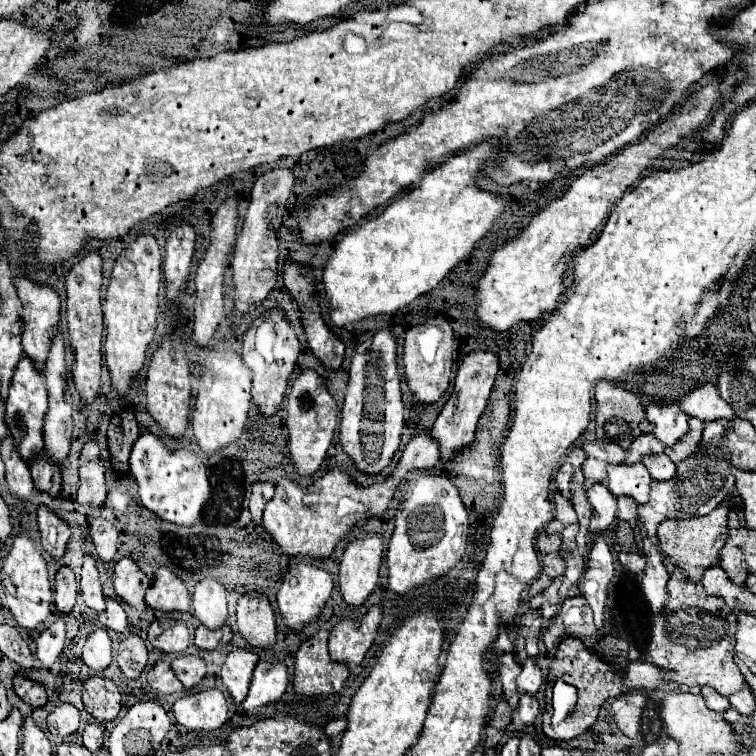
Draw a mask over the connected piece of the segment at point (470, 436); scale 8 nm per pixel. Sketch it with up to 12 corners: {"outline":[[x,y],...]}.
{"outline":[[498,356],[462,358],[446,406],[432,426],[442,460],[474,440]]}

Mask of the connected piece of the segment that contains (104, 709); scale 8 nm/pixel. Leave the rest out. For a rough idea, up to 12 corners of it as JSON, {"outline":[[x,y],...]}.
{"outline":[[108,678],[82,684],[86,712],[98,722],[114,720],[120,690]]}

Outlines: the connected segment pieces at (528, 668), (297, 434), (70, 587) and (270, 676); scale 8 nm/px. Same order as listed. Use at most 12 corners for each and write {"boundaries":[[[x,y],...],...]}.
{"boundaries":[[[532,658],[516,682],[520,694],[538,694],[542,672]],[[306,368],[286,400],[288,452],[302,476],[326,458],[338,416]],[[70,566],[56,574],[56,608],[70,612],[76,604],[76,578]],[[260,660],[242,710],[278,700],[288,686],[282,660]]]}

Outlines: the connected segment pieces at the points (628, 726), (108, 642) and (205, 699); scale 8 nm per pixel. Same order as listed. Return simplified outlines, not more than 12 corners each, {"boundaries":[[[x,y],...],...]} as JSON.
{"boundaries":[[[648,692],[612,702],[618,728],[630,740],[642,736],[642,706]],[[96,628],[82,660],[100,674],[112,662],[112,638]],[[222,690],[178,698],[172,714],[188,730],[216,730],[228,720]]]}

